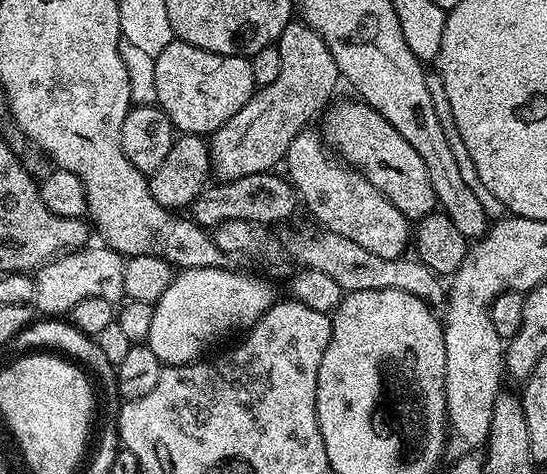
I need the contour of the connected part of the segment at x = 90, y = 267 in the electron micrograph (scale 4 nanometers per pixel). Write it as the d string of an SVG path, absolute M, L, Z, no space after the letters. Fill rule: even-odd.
M97 245L69 251L55 258L53 262L46 263L33 275L32 302L43 315L69 315L71 308L80 304L80 300L88 300L88 296L100 296L115 304L123 301L126 292L126 258L117 254L111 246Z

